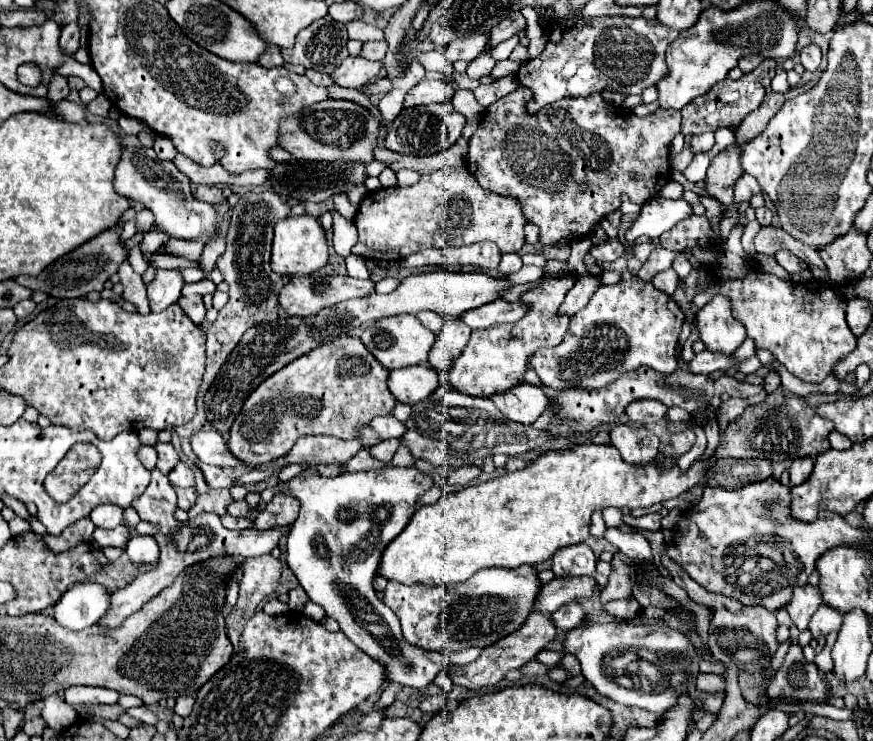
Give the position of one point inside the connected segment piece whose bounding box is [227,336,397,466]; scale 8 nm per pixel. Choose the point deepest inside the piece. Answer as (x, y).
(336, 388)

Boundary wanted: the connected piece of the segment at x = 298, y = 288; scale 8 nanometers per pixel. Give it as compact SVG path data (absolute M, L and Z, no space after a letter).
M293 276L279 292L279 306L287 316L299 316L299 318L307 318L317 314L317 310L325 308L325 306L333 306L337 302L349 300L349 298L363 298L367 294L371 294L375 288L375 284L371 280L357 280L351 276Z

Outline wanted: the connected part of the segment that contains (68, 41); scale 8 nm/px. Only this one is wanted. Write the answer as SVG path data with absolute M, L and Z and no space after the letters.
M77 22L63 26L59 46L65 54L75 54L79 50L79 26L77 26Z

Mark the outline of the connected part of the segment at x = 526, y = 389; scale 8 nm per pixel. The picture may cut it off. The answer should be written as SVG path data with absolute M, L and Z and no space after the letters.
M527 382L523 386L507 390L505 394L495 394L491 400L505 414L507 420L525 426L533 424L539 418L539 414L549 406L549 398L545 396L543 388Z

